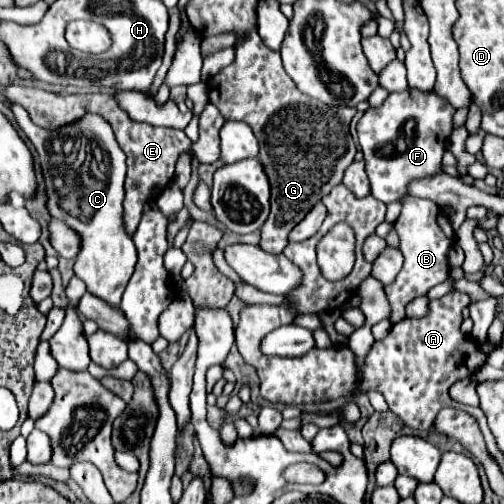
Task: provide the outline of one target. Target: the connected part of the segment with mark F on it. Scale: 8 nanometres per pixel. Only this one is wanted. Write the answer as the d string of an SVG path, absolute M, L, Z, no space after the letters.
M405 89L401 93L391 93L381 107L365 111L365 115L357 123L357 135L359 135L363 159L367 163L371 195L375 199L381 199L383 203L397 201L407 193L407 185L413 179L429 177L429 175L435 175L441 171L441 157L447 149L447 141L453 131L453 123L451 123L453 113L455 113L455 109L445 99L433 95L433 91L425 93L419 89Z

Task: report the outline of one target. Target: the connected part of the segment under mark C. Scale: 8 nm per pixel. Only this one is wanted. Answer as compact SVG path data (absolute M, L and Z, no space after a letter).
M11 105L15 119L23 133L29 137L33 143L39 161L41 161L41 171L45 179L45 193L47 193L47 211L53 219L61 219L67 225L71 225L79 235L81 235L81 247L73 265L73 271L79 279L85 281L87 291L101 297L109 305L119 305L123 291L129 283L129 277L133 275L135 267L135 245L133 239L127 235L125 225L123 225L123 181L125 181L125 153L117 145L117 139L113 135L111 125L101 117L101 115L83 115L77 123L59 127L59 129L43 129L37 127L31 119L29 113L21 105Z

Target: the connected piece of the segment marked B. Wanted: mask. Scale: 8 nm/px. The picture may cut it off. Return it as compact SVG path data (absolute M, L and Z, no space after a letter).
M409 195L403 199L403 211L401 211L399 219L395 221L395 229L397 229L397 235L401 237L405 265L403 265L401 273L397 275L395 283L384 287L384 292L387 293L387 299L391 305L391 317L389 318L391 324L405 318L405 305L411 299L425 295L431 287L435 287L437 283L443 283L447 279L447 275L449 275L447 251L453 245L453 237L455 237L449 217L443 213L441 207L437 207L437 203L433 203L429 199L409 197Z

